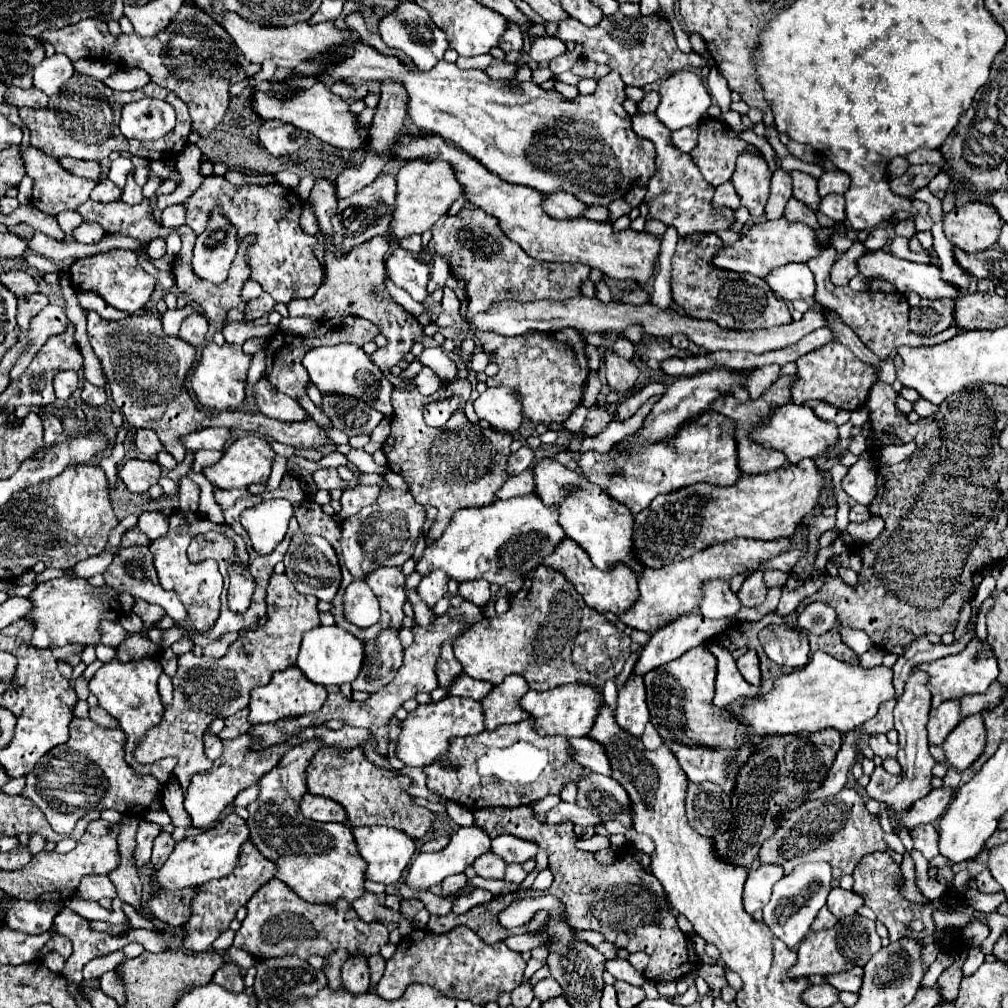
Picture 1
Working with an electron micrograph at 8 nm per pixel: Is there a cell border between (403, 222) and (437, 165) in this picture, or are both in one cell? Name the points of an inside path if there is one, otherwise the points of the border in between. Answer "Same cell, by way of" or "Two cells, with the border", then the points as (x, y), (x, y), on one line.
Same cell, by way of (419, 194)

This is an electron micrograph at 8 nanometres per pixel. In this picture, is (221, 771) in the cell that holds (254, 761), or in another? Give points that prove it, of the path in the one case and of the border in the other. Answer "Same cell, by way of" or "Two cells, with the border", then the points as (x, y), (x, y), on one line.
Same cell, by way of (237, 773)

